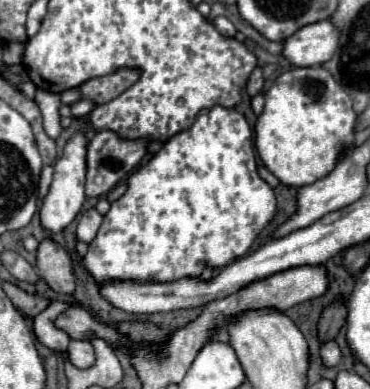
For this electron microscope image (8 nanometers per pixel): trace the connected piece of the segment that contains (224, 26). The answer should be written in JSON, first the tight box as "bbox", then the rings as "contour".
{"bbox":[213,17,235,37],"contour":[[[215,17],[213,19],[213,23],[215,23],[215,27],[223,33],[223,35],[227,35],[227,37],[235,37],[235,25],[227,19],[227,17]]]}

